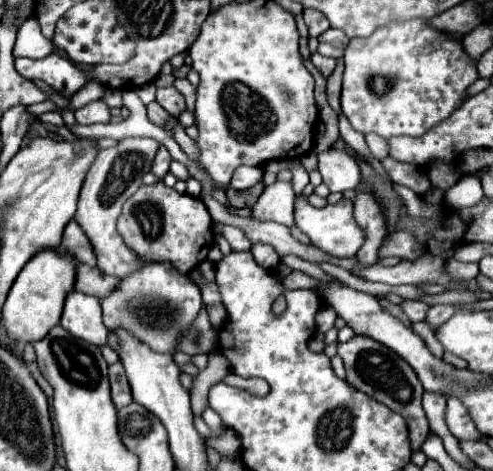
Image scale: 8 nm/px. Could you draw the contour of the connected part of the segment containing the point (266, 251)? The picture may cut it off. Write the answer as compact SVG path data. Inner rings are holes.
M254 243L250 251L252 251L256 263L270 269L270 271L274 271L278 267L278 263L280 263L280 255L274 251L274 247L270 247L266 243Z

